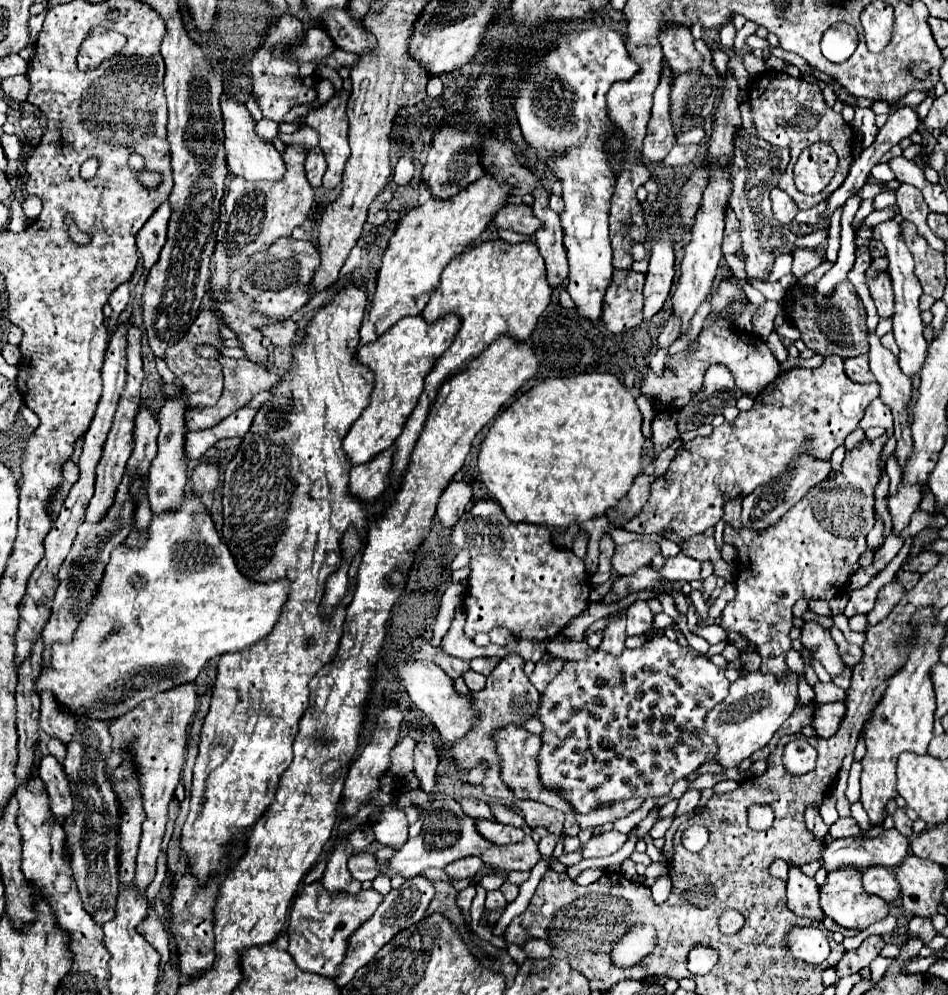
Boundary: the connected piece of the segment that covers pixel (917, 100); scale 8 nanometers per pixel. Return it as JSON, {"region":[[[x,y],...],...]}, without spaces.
{"region":[[[911,91],[907,93],[896,106],[896,109],[902,106],[917,107],[927,96],[925,91]]]}

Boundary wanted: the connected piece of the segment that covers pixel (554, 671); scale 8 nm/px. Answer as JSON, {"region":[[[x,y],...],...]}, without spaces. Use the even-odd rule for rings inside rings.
{"region":[[[544,655],[538,663],[536,663],[536,669],[530,673],[530,681],[534,683],[534,687],[544,693],[546,685],[560,673],[560,667],[564,667],[564,659],[558,659],[558,657],[552,657],[552,655]]]}

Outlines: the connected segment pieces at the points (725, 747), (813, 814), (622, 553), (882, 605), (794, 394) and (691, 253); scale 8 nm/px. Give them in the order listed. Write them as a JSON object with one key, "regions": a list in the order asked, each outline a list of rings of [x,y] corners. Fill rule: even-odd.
{"regions":[[[[788,671],[782,681],[776,681],[772,675],[748,673],[730,683],[730,695],[724,699],[724,703],[718,703],[712,711],[708,711],[704,731],[700,731],[702,743],[716,743],[718,751],[714,755],[714,763],[724,769],[738,767],[740,761],[768,745],[772,735],[794,711],[796,697],[796,675],[792,671]]],[[[812,807],[810,809],[806,809],[808,811],[808,829],[812,831],[812,833],[816,833],[816,835],[824,835],[824,833],[828,833],[828,825],[822,821],[822,817],[818,815],[818,811],[814,811]]],[[[626,543],[616,545],[616,553],[612,555],[612,567],[616,575],[630,575],[632,571],[638,571],[640,567],[648,567],[654,559],[654,555],[660,553],[660,547],[654,543]]],[[[894,577],[894,581],[890,581],[888,585],[884,585],[880,591],[878,591],[878,597],[876,597],[876,605],[874,609],[866,615],[868,617],[868,623],[870,625],[876,625],[878,621],[882,621],[890,611],[892,607],[906,595],[906,589],[898,583],[898,579]]],[[[832,355],[826,357],[822,367],[806,369],[806,367],[794,367],[784,373],[780,373],[756,399],[754,407],[750,411],[740,411],[740,415],[734,421],[734,427],[730,423],[722,423],[712,431],[712,435],[702,437],[684,443],[678,451],[674,461],[670,463],[670,469],[658,477],[652,485],[652,493],[648,503],[644,505],[642,513],[628,521],[624,529],[634,533],[676,533],[682,539],[688,539],[692,535],[704,533],[708,527],[714,527],[722,517],[722,507],[738,497],[750,495],[760,483],[772,483],[776,475],[784,475],[788,471],[788,463],[796,459],[796,455],[802,455],[800,445],[808,445],[808,451],[816,455],[816,459],[830,459],[832,451],[840,445],[844,445],[844,439],[858,427],[860,419],[864,417],[864,409],[872,399],[878,397],[878,385],[860,385],[846,377],[842,369],[842,357]]],[[[708,167],[710,171],[710,185],[704,191],[702,197],[702,207],[700,213],[696,215],[696,225],[692,229],[692,241],[686,245],[686,255],[682,259],[680,265],[680,279],[678,279],[678,287],[672,295],[672,307],[674,307],[674,315],[680,319],[680,335],[686,335],[690,331],[690,321],[696,313],[696,309],[704,303],[704,299],[710,293],[710,287],[714,283],[720,259],[722,259],[722,251],[720,251],[720,243],[722,243],[722,231],[724,231],[724,209],[728,205],[728,191],[730,191],[730,179],[724,171],[714,171],[712,167]]]]}

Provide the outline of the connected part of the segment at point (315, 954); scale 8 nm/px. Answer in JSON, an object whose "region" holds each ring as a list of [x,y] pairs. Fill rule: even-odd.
{"region":[[[322,881],[306,885],[294,901],[288,923],[288,953],[302,971],[310,971],[324,977],[336,977],[344,953],[348,953],[348,935],[366,923],[376,907],[382,903],[382,895],[376,889],[362,889],[358,895],[348,893],[330,893]]]}

